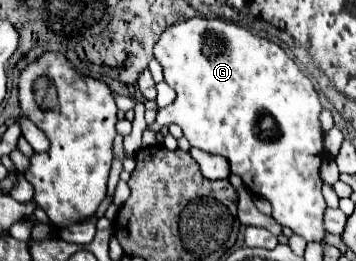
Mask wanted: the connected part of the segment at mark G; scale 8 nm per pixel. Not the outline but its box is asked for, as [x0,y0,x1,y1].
[151,17,327,243]

